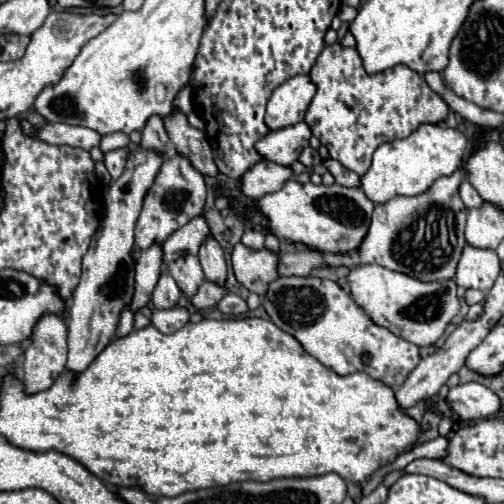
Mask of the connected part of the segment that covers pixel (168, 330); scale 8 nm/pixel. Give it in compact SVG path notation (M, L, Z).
M170 308L170 310L154 310L152 312L152 324L162 332L162 334L172 334L180 330L184 324L188 324L190 312L186 308Z

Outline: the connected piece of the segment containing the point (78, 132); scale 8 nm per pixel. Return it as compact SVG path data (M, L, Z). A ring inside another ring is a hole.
M22 120L22 130L26 134L36 134L40 140L48 144L68 144L68 146L78 146L84 150L98 146L102 140L102 136L96 130L84 128L84 126L70 126L70 124L48 122L40 130L34 130L26 120Z

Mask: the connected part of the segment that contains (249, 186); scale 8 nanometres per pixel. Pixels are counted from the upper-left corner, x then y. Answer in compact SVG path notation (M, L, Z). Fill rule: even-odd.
M260 162L252 166L244 176L242 176L242 192L248 198L262 198L264 194L280 190L288 178L292 178L294 172L290 166L280 166L276 162Z

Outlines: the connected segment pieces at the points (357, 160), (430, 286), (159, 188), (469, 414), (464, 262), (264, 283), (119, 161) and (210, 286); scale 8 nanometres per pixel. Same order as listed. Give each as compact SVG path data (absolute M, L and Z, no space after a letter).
M340 42L326 46L322 50L322 54L318 56L316 64L310 70L310 78L318 86L318 92L312 98L310 108L306 112L306 124L312 128L312 134L328 148L330 158L338 160L342 166L346 166L356 174L364 174L368 170L374 148L378 148L382 142L392 142L394 138L406 138L420 124L440 124L448 118L450 112L444 98L436 94L432 88L428 88L424 78L412 68L398 64L378 74L366 74L362 58L356 52L356 48L344 48Z
M354 266L346 276L350 294L358 306L378 324L390 332L406 338L416 346L434 344L460 312L460 298L456 294L458 286L450 278L448 282L420 282L406 274L388 270L384 266Z
M174 154L172 158L168 158L160 168L154 186L148 190L144 198L144 208L136 224L136 246L140 250L148 250L152 244L162 244L172 232L176 232L192 218L202 214L204 200L206 200L204 176L196 168L192 168L192 164L184 156Z
M476 382L450 388L448 402L460 420L484 420L500 410L500 398Z
M466 246L456 270L456 282L464 288L488 292L500 274L500 260L494 250Z
M238 244L232 252L232 266L234 274L240 284L244 284L250 292L256 292L258 296L264 296L268 290L268 284L278 278L276 272L278 254L268 250L250 250L244 244Z
M120 148L120 150L112 150L112 152L106 152L106 158L104 158L104 164L112 176L112 180L120 178L120 174L124 172L124 166L126 166L126 158L128 158L130 150L128 148Z
M202 282L198 294L192 298L192 304L198 308L198 310L206 310L206 308L214 308L220 298L228 294L228 288L226 286L220 286L220 284L214 284L214 282Z

